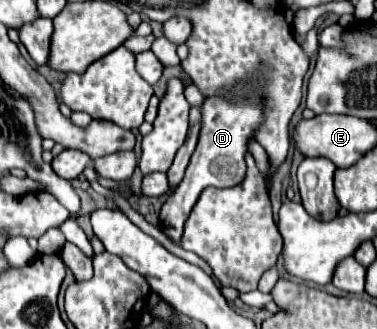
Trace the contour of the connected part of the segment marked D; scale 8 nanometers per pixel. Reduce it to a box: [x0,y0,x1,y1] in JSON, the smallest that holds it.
[159,97,263,243]

